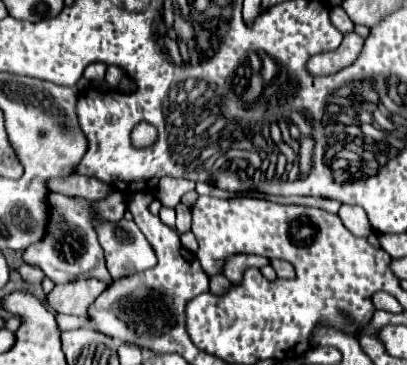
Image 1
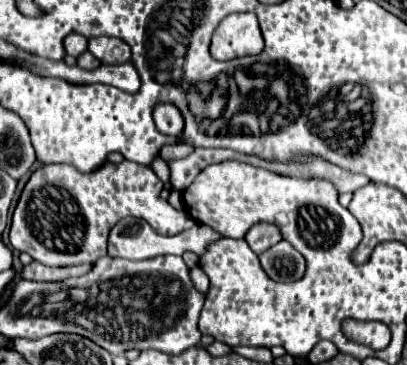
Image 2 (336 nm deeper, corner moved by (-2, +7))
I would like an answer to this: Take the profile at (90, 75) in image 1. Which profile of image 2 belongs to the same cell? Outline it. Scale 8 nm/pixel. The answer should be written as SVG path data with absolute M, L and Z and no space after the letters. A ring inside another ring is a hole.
M72 33L72 35L68 35L68 37L64 39L64 49L66 49L68 55L78 57L80 53L84 53L84 51L88 49L88 41L86 41L82 35Z

